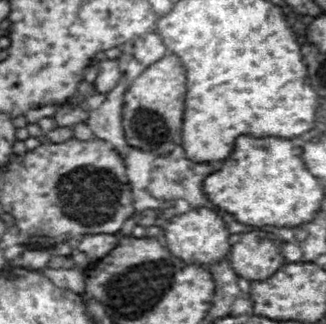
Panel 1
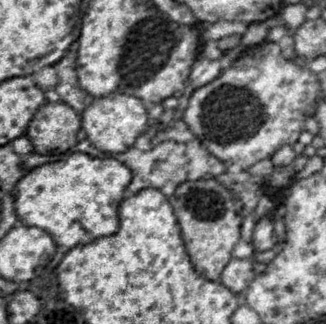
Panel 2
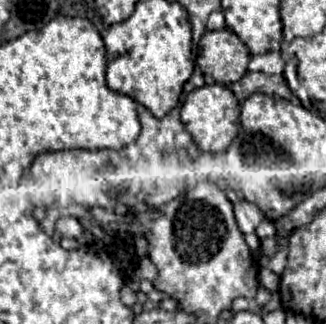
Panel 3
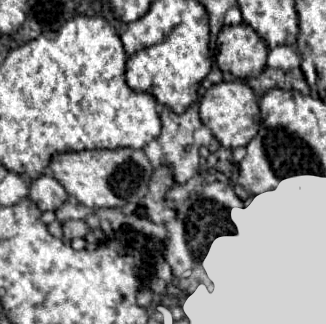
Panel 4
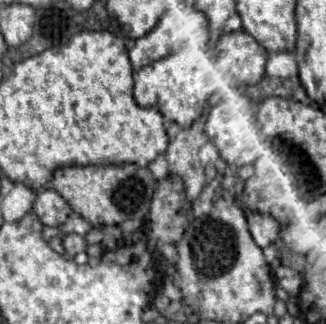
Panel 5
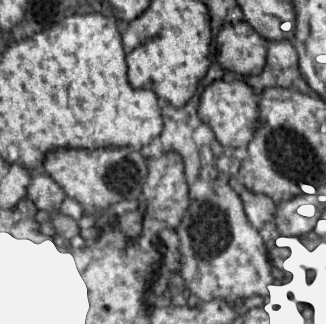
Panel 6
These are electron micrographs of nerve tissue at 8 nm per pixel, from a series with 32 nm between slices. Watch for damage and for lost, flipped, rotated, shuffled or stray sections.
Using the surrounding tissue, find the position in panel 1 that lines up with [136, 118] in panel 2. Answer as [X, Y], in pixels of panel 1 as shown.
[178, 231]

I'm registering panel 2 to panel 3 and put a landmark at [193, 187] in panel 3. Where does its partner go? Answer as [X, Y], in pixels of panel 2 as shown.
[192, 130]

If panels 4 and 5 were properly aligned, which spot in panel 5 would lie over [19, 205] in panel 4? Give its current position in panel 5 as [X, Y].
[24, 220]

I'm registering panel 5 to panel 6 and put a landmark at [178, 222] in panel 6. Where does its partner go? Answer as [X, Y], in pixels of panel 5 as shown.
[182, 239]

